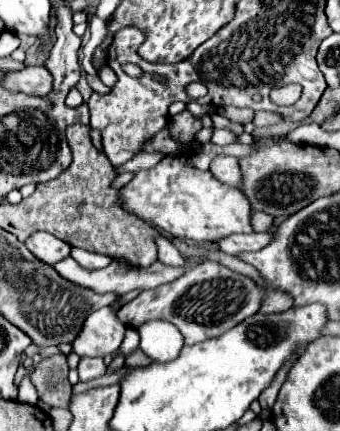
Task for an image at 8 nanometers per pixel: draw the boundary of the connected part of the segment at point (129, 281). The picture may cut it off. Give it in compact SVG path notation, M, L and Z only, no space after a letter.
M67 257L67 259L63 259L63 261L59 261L59 263L55 265L55 271L57 271L63 279L67 279L67 281L71 281L71 283L75 283L75 285L87 287L87 289L91 289L91 291L123 295L123 293L133 291L133 289L155 289L155 287L159 287L159 285L171 283L173 279L177 279L177 277L180 277L184 273L184 268L166 266L157 260L153 265L149 265L149 267L145 267L145 269L143 269L143 267L139 267L139 269L129 269L129 267L121 265L121 263L111 263L111 265L105 267L105 269L89 271L89 269L83 269L73 257Z

